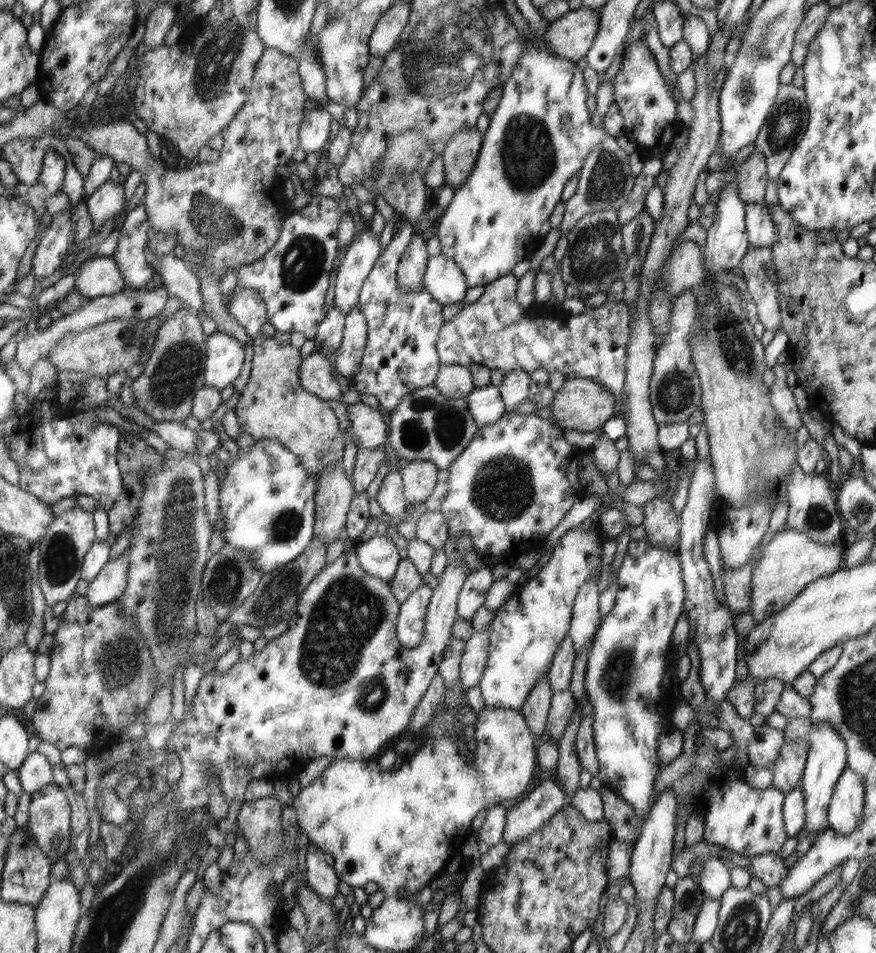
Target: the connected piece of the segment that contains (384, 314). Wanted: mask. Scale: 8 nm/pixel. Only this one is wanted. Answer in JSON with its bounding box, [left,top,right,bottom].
[350,220,444,412]

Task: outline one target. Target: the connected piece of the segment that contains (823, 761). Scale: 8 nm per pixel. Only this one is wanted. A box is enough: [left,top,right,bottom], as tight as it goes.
[801,723,847,835]

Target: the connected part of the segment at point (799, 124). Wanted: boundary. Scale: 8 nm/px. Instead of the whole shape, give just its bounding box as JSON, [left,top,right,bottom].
[754,83,809,181]

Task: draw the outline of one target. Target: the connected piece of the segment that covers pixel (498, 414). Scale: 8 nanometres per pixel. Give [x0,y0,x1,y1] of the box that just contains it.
[466,385,507,429]

